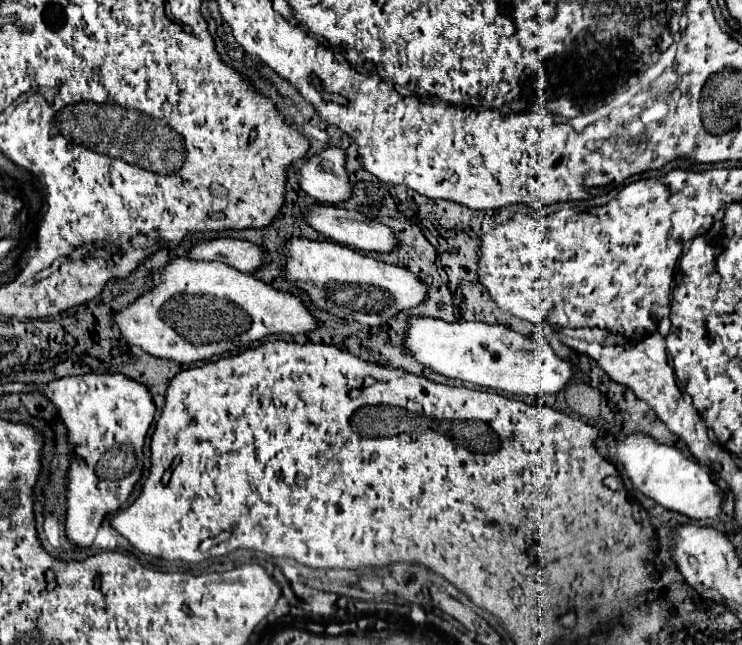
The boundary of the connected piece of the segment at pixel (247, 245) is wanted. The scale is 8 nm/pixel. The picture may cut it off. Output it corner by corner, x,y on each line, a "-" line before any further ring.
234,238
200,240
190,248
188,258
196,262
218,260
240,272
254,272
266,260
264,252
256,244
246,240
234,240

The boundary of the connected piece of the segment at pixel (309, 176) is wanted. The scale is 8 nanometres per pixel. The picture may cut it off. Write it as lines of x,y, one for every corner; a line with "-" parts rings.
326,148
314,154
298,170
298,186
304,194
322,204
340,204
350,196
350,182
344,170
342,148

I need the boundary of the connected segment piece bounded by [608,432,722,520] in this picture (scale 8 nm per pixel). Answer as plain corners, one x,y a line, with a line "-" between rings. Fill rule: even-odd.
632,432
624,440
608,446
608,456
612,462
620,462
638,492
652,498
666,510
674,510
694,520
716,518
722,504
722,494
710,480
708,472
678,448
656,442
644,432

